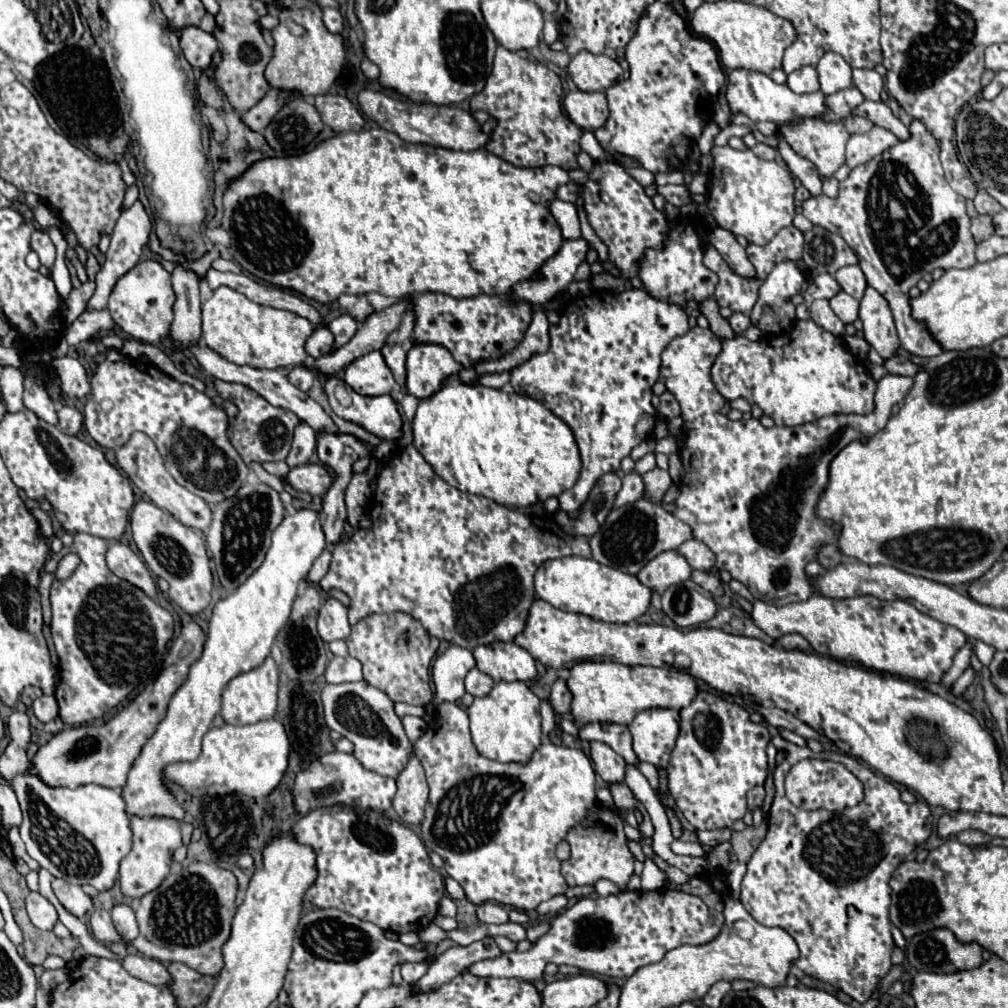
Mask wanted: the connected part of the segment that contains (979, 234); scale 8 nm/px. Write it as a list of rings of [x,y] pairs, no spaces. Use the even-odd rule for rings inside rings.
[[[977,216],[971,220],[971,234],[975,238],[975,242],[987,240],[993,234],[993,222],[991,216]]]

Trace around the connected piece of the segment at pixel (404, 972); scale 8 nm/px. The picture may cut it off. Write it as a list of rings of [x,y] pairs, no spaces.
[[[427,958],[427,960],[421,960],[421,962],[405,962],[405,964],[401,966],[401,976],[403,976],[405,984],[417,982],[417,980],[427,972],[429,966],[431,966],[431,960],[429,960],[429,958]]]

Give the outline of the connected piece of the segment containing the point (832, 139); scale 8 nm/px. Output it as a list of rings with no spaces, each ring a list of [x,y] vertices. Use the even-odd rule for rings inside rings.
[[[805,118],[797,124],[781,124],[779,132],[795,152],[809,158],[821,176],[833,176],[845,164],[845,144],[849,132],[843,124],[829,124],[821,118]]]

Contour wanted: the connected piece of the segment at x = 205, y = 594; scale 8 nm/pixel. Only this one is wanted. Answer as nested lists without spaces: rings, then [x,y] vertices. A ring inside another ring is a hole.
[[[137,502],[131,514],[133,540],[143,554],[151,572],[169,582],[169,598],[177,602],[187,614],[197,614],[209,606],[213,590],[213,574],[209,568],[209,556],[205,540],[193,528],[183,526],[171,514],[157,508],[153,502]]]

